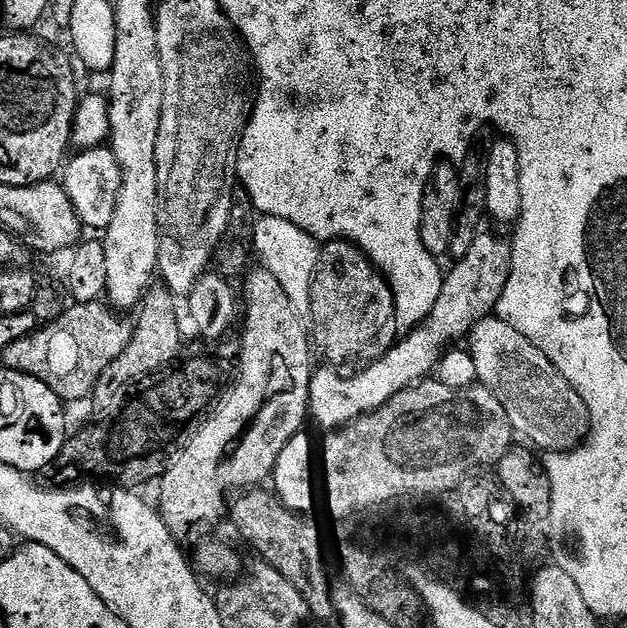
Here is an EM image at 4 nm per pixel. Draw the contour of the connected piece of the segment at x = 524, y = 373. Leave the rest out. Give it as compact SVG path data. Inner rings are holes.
M493 314L473 326L471 340L477 381L502 402L513 429L519 435L521 432L529 440L525 440L529 445L544 448L545 453L570 452L587 441L592 413L584 397L578 394L573 384L562 378L554 362L550 362L528 336L523 336L510 326L510 322Z

